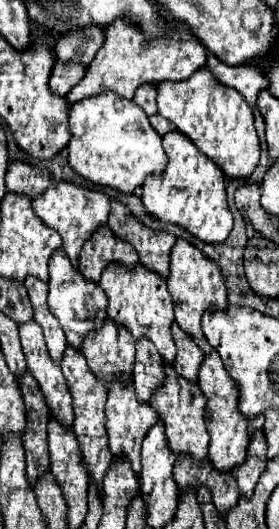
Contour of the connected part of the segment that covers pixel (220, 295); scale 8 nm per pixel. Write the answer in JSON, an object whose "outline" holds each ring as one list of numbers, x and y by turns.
{"outline":[[177,238,175,246,171,250,171,272,167,276,167,290,173,296,175,322,187,334,191,334,195,342,199,342,203,346,205,354,209,354,211,346,203,338,201,316,211,306,217,306,217,308,225,308,227,306,227,288,225,288,225,280,223,280,221,268,215,264,215,260,205,256,197,246,193,246,191,242,187,242,183,238]]}

